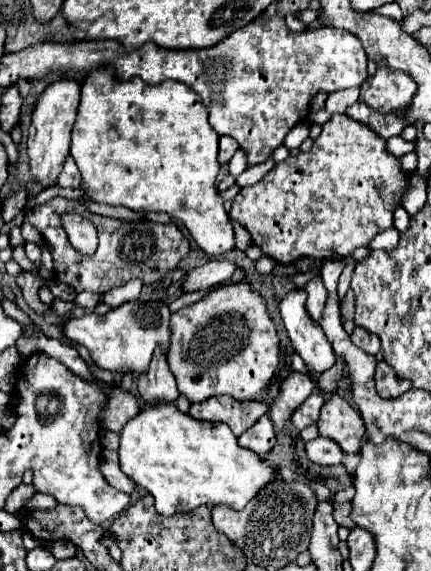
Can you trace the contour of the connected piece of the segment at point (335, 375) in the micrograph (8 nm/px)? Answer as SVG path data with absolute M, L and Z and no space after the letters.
M336 355L336 363L334 367L330 367L330 371L324 371L320 377L318 377L318 383L320 383L320 389L324 389L324 397L330 397L334 391L336 391L336 383L340 381L342 377L342 369L346 367L346 361L342 359L342 355Z

